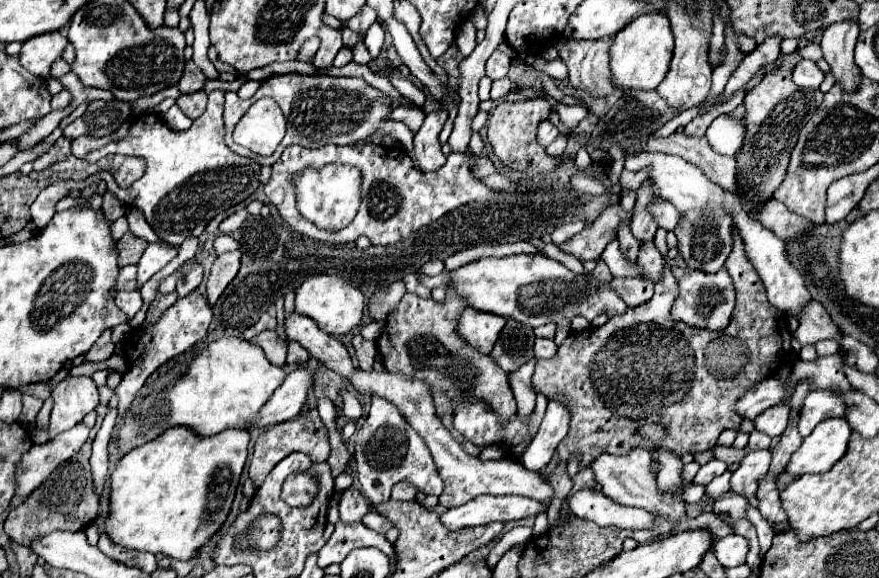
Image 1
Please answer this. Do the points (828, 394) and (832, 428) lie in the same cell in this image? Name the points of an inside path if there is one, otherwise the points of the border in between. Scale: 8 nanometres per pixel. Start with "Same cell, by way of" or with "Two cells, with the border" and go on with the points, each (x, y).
Two cells, with the border (804, 438), (808, 437), (813, 432), (813, 429), (815, 429), (815, 427), (819, 425), (819, 423), (822, 423), (827, 419), (845, 418)

